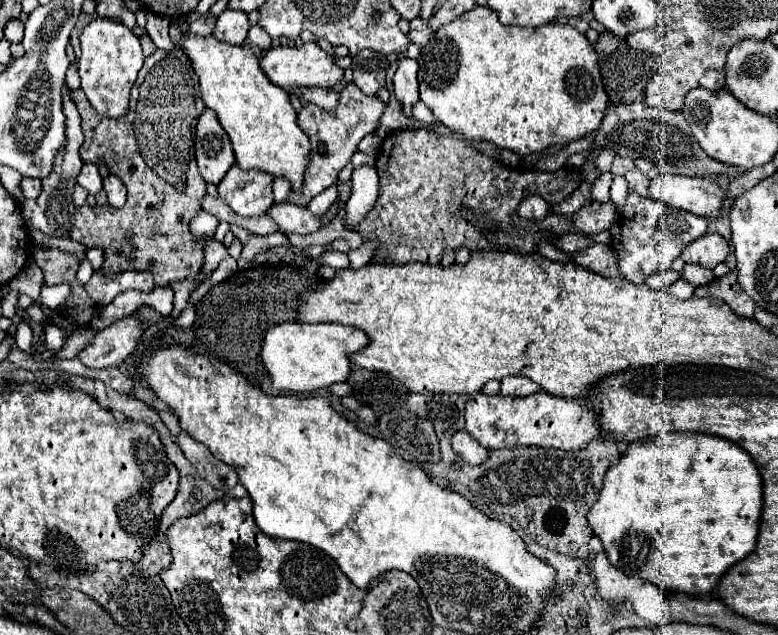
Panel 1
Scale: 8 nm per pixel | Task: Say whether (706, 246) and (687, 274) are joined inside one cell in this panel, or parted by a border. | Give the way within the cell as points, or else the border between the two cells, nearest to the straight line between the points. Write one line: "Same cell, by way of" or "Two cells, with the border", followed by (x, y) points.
Two cells, with the border (685, 263), (698, 263), (699, 265), (706, 267), (707, 269), (713, 270)

